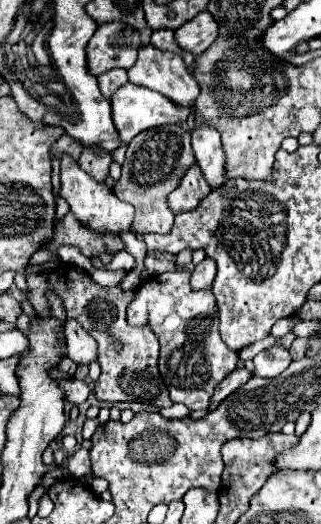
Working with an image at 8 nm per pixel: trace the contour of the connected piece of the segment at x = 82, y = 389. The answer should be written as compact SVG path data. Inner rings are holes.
M64 378L60 382L60 386L66 390L66 400L70 400L72 404L80 404L88 398L90 390L88 390L88 384L82 382L82 380L70 380L70 378Z

